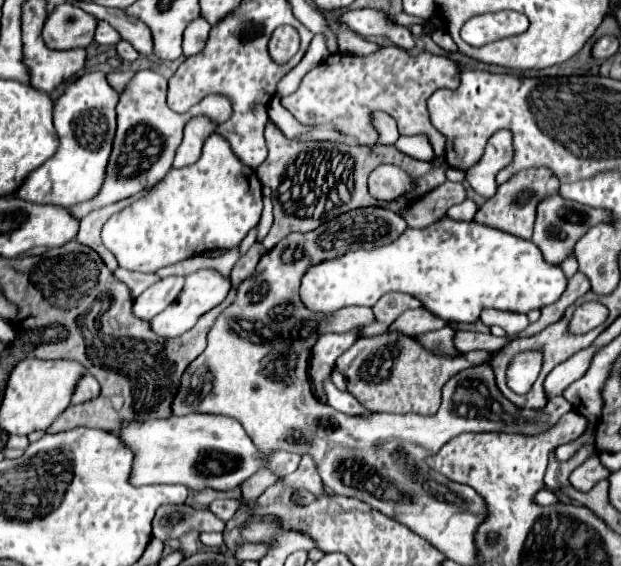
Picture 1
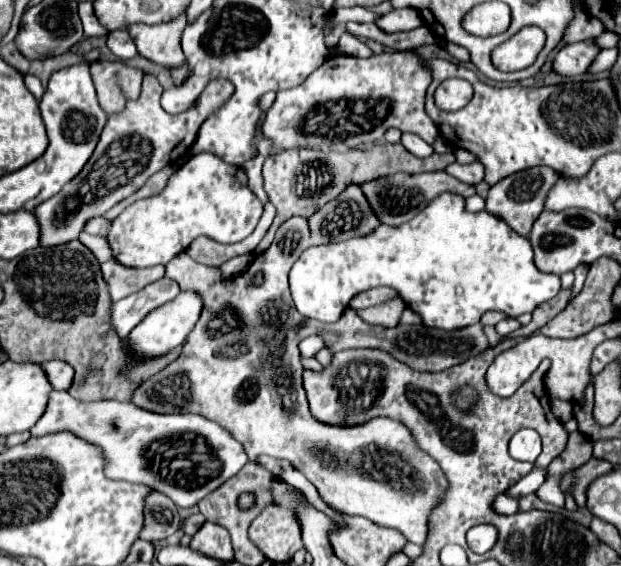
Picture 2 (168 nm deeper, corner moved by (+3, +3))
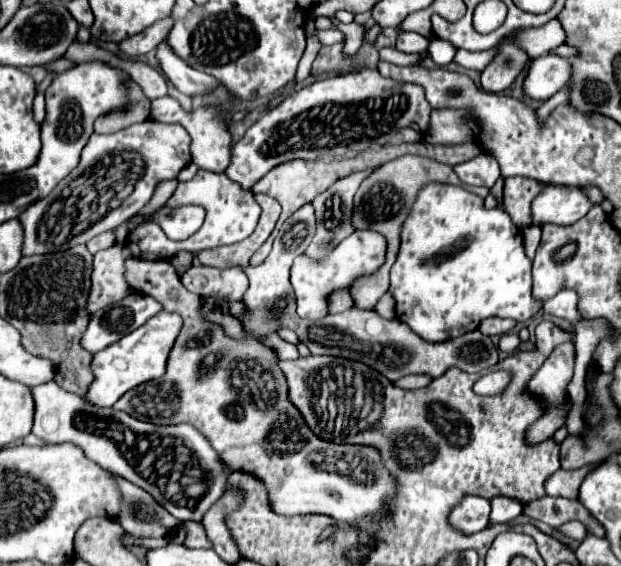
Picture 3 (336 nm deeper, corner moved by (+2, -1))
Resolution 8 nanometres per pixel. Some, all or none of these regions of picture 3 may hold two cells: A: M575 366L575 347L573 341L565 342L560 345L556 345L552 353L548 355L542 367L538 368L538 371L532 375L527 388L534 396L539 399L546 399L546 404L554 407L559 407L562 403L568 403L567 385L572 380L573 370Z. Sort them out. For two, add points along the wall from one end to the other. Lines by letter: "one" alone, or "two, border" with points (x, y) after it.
A: one

